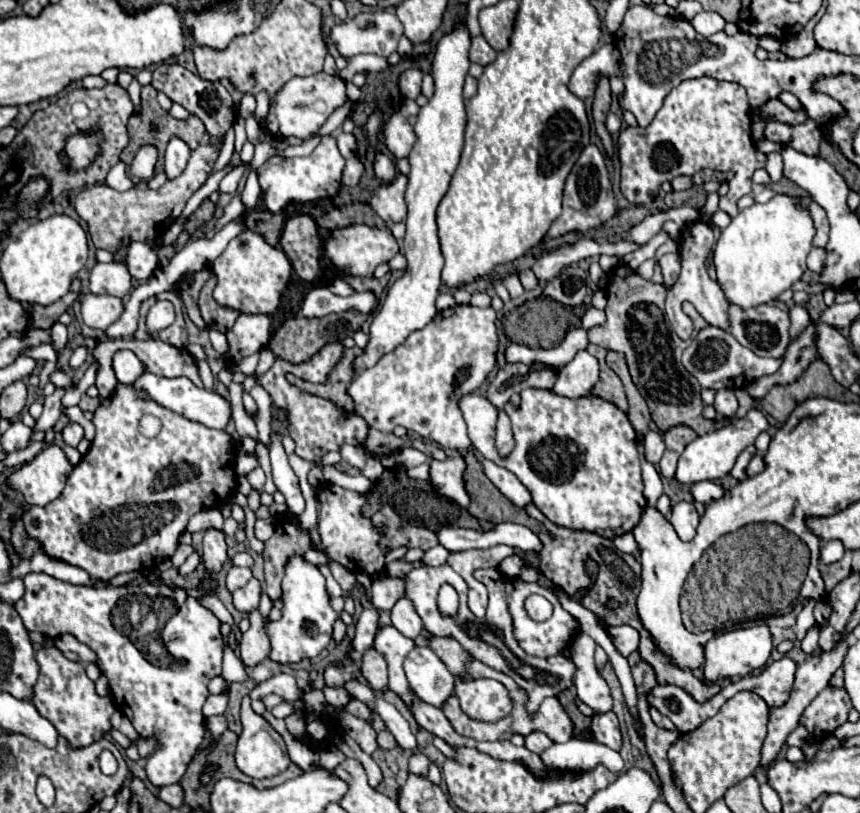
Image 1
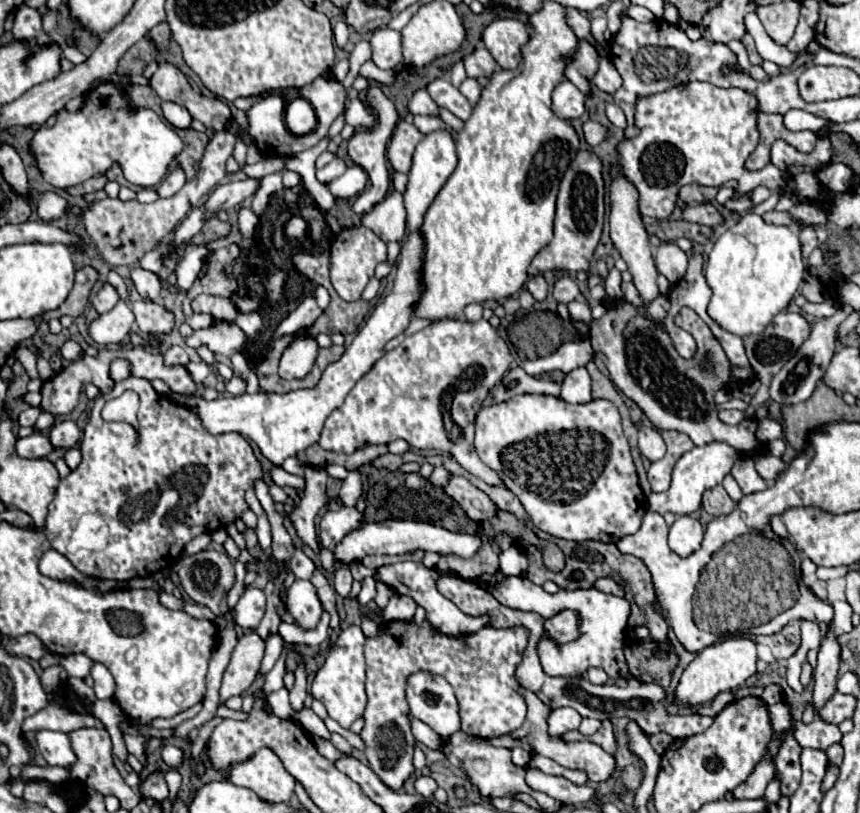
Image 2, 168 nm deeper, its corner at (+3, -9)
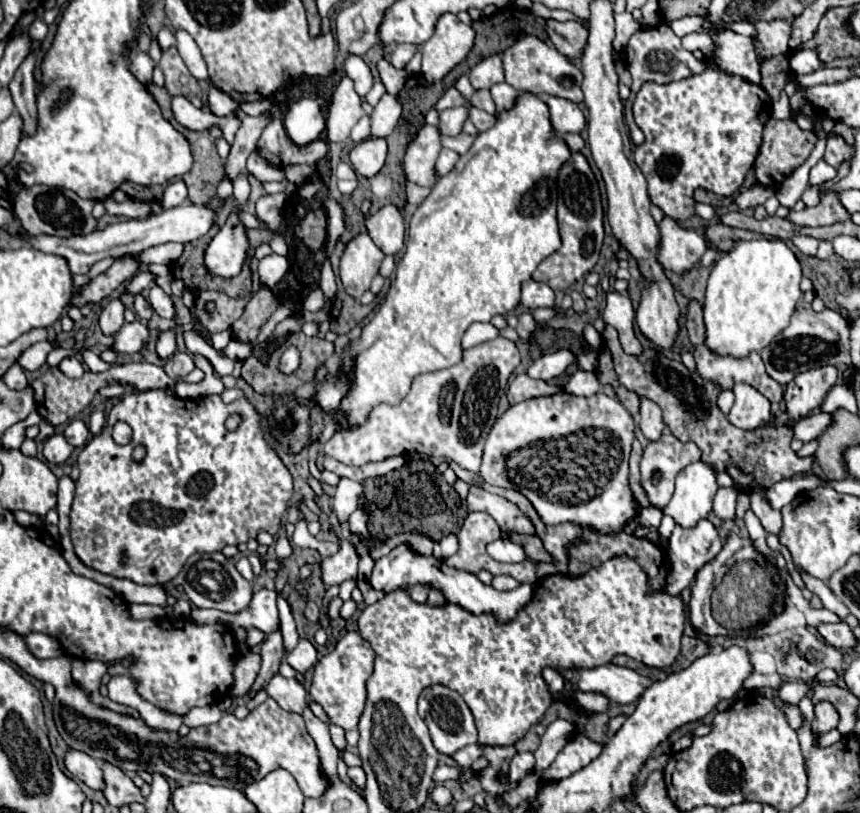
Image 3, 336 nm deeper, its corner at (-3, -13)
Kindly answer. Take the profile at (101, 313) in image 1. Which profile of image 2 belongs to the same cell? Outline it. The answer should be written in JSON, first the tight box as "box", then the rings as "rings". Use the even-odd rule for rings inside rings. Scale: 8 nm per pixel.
{"box":[89,301,135,345],"rings":[[[119,301],[109,313],[99,315],[89,325],[89,335],[99,345],[119,345],[129,337],[131,327],[135,323],[135,315],[125,301]]]}

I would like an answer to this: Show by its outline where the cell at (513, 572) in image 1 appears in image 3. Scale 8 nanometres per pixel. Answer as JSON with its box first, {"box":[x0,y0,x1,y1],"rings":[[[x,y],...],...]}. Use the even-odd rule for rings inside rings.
{"box":[487,539,527,563],"rings":[[[497,539],[487,547],[487,551],[495,561],[501,561],[501,563],[521,563],[527,559],[523,547],[509,539]]]}

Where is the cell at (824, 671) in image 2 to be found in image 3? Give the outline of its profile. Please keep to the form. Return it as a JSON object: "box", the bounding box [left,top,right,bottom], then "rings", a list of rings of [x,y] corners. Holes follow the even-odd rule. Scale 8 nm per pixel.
{"box":[813,701,839,733],"rings":[[[823,701],[815,705],[815,719],[813,719],[813,731],[815,733],[825,733],[829,729],[835,729],[839,723],[839,713],[833,703]]]}

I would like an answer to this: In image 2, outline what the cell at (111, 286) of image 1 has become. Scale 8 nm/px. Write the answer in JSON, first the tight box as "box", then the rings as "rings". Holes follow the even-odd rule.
{"box":[93,283,119,315],"rings":[[[107,283],[107,285],[93,297],[93,307],[97,309],[99,315],[103,315],[103,313],[111,311],[111,309],[117,305],[117,301],[119,301],[117,291]]]}

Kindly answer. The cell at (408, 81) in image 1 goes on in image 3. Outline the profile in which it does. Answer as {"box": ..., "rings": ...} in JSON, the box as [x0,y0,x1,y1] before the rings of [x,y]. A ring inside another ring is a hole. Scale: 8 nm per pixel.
{"box":[439,107,467,135],"rings":[[[455,107],[455,109],[445,109],[439,113],[439,131],[445,135],[461,133],[463,121],[467,119],[467,109],[465,107]]]}

